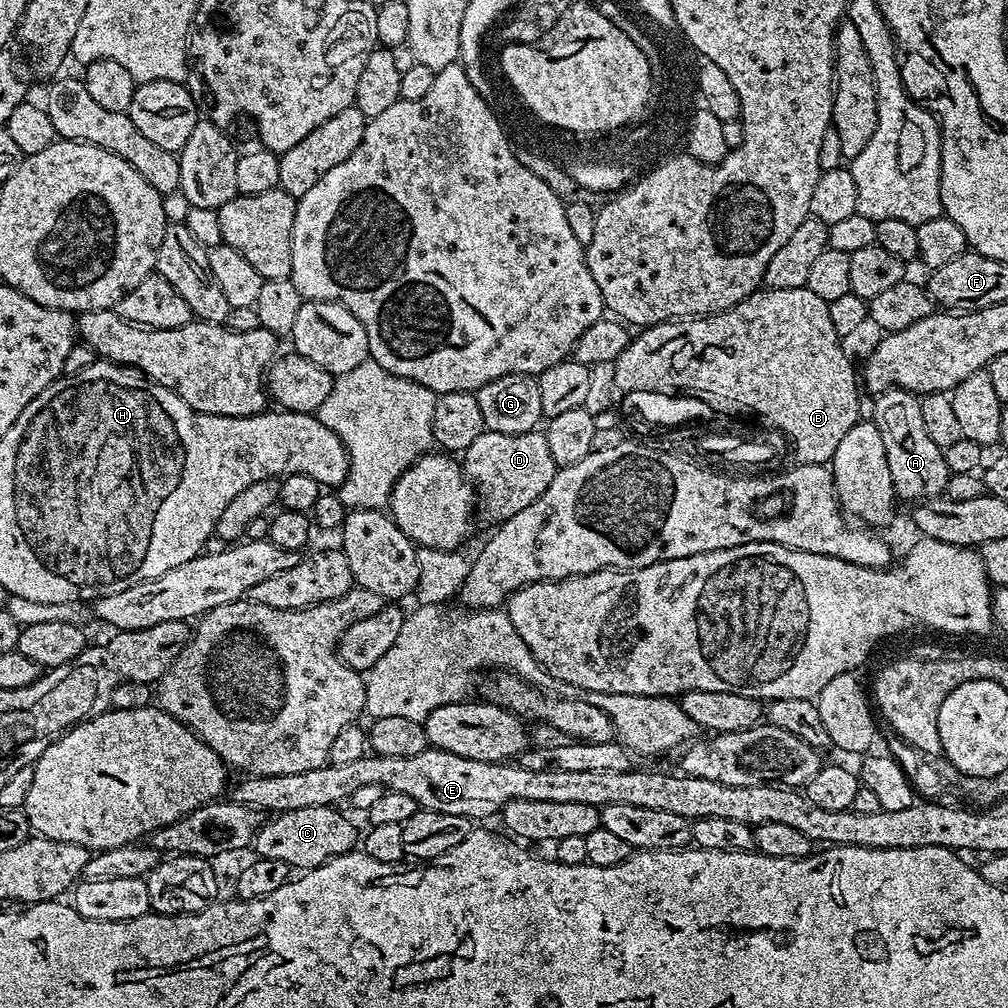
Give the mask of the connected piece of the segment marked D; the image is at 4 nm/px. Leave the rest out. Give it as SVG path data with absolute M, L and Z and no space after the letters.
M485 430L470 442L468 449L462 453L462 467L469 481L474 482L474 492L478 497L479 507L495 522L503 522L518 514L518 510L526 510L544 493L546 486L556 477L558 465L550 455L550 446L546 446L543 431L533 430L522 434L498 434Z

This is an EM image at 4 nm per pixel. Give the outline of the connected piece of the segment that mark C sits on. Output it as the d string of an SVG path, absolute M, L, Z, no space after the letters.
M309 806L273 815L268 818L272 820L265 819L257 829L254 849L259 858L274 858L278 862L286 862L292 870L307 870L325 864L335 856L353 851L358 844L355 826L340 810L336 806Z

